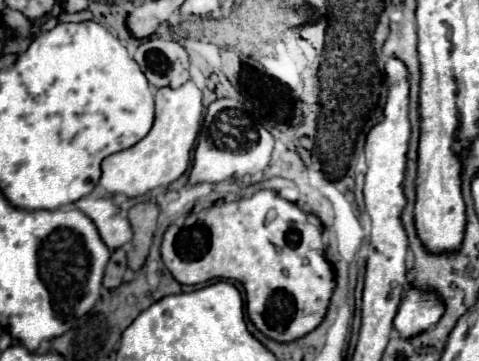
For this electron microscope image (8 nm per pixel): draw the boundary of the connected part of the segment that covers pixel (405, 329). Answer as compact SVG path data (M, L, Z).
M408 282L392 324L404 340L410 340L412 336L424 334L428 328L436 326L440 316L444 316L444 300L440 300L440 294L422 290Z

